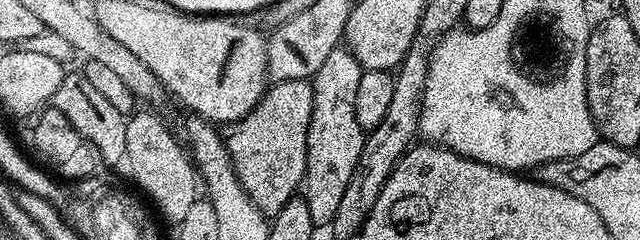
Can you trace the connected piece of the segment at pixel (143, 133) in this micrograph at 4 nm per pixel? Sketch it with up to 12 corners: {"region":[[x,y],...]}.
{"region":[[156,114],[126,124],[126,167],[178,224],[198,201],[189,151]]}

